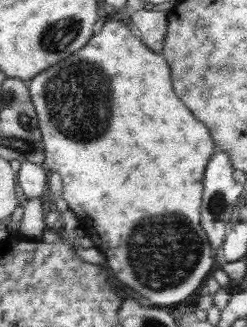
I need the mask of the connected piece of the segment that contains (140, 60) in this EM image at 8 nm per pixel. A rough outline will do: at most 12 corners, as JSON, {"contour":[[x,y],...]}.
{"contour":[[108,20],[27,82],[44,166],[116,278],[216,264],[210,130]]}

